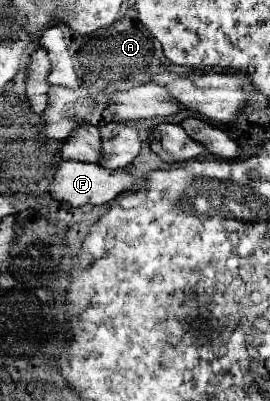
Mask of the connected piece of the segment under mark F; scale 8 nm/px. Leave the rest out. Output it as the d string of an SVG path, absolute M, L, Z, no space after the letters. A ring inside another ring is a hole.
M64 160L60 162L60 168L54 176L54 182L50 184L50 192L58 200L66 200L72 206L94 206L94 204L108 204L114 198L118 198L122 192L130 190L136 184L136 178L128 168L116 168L108 170L100 164L86 164L78 160Z

